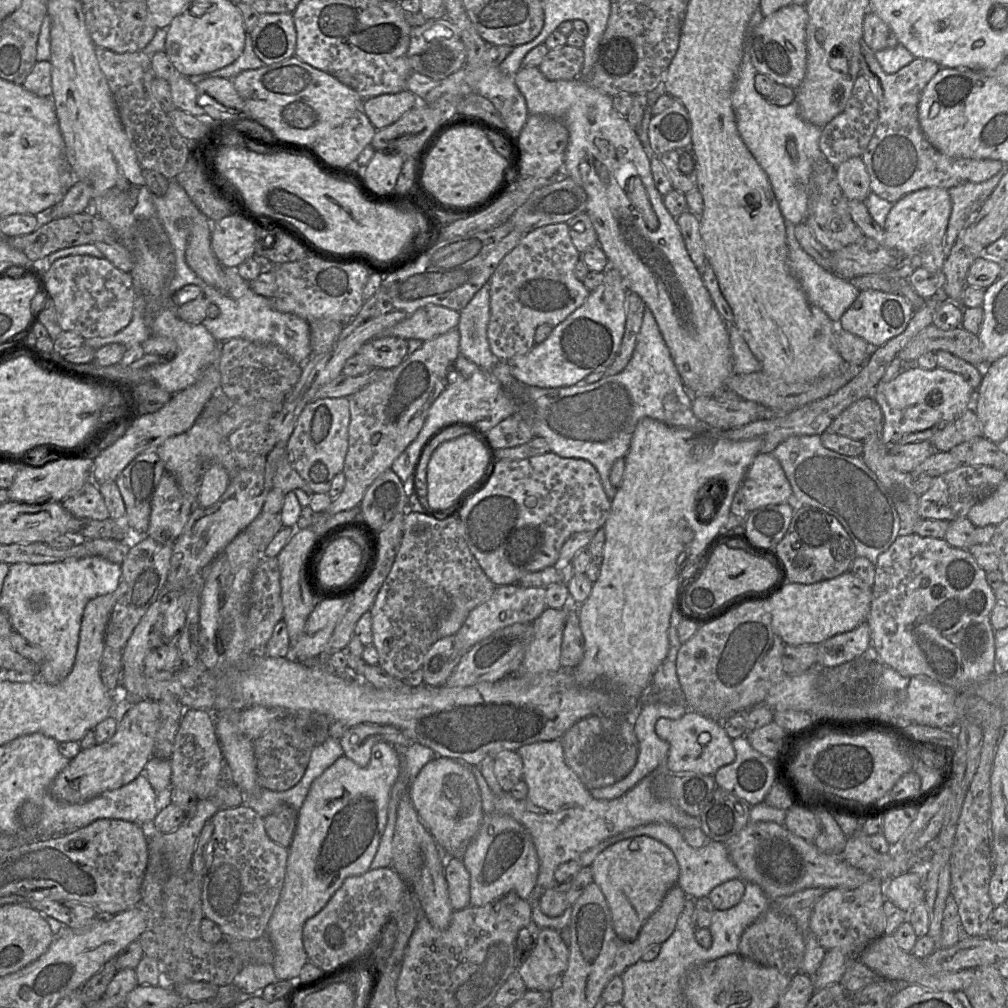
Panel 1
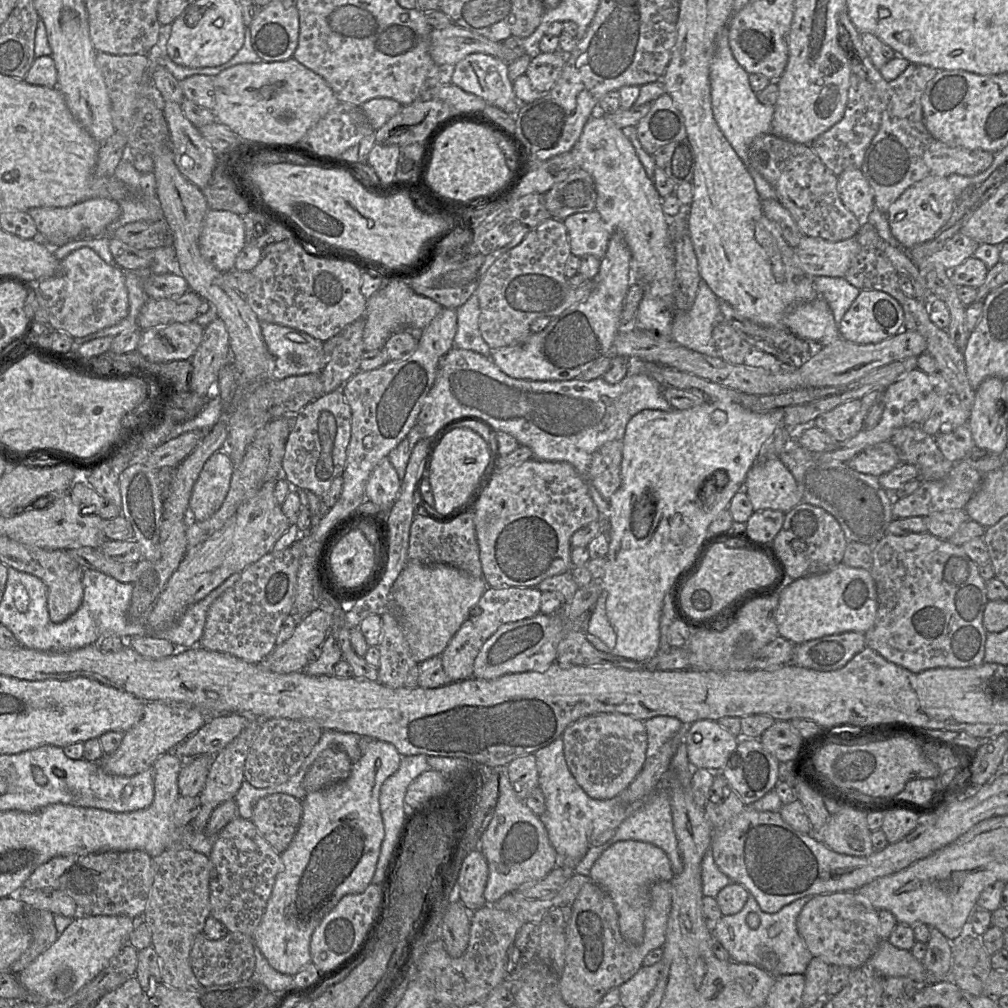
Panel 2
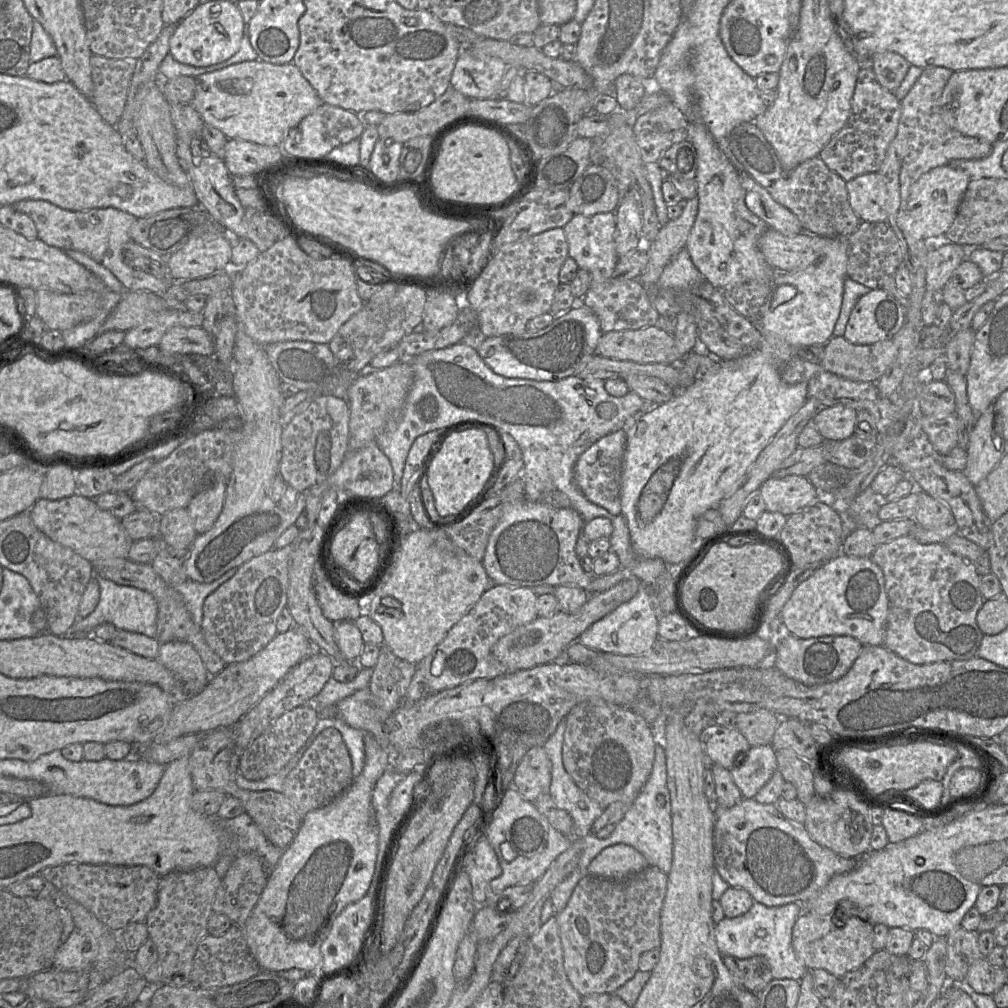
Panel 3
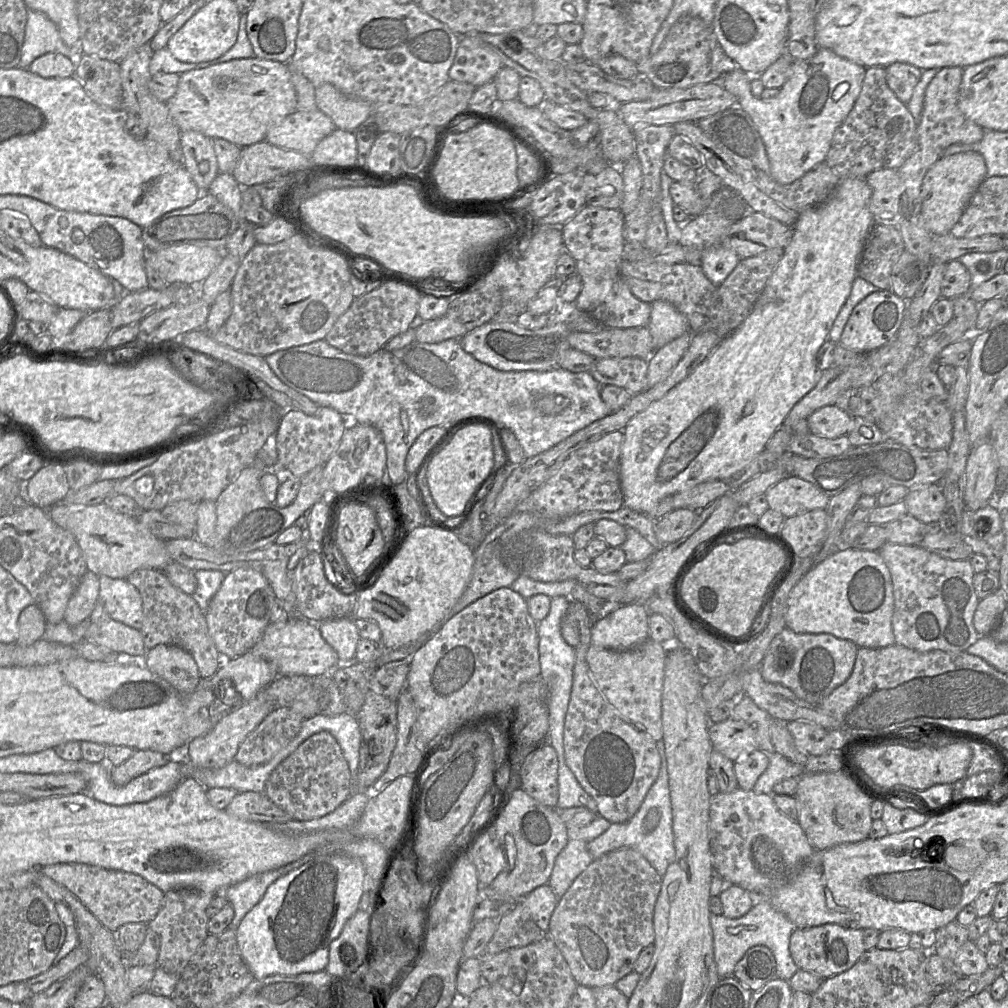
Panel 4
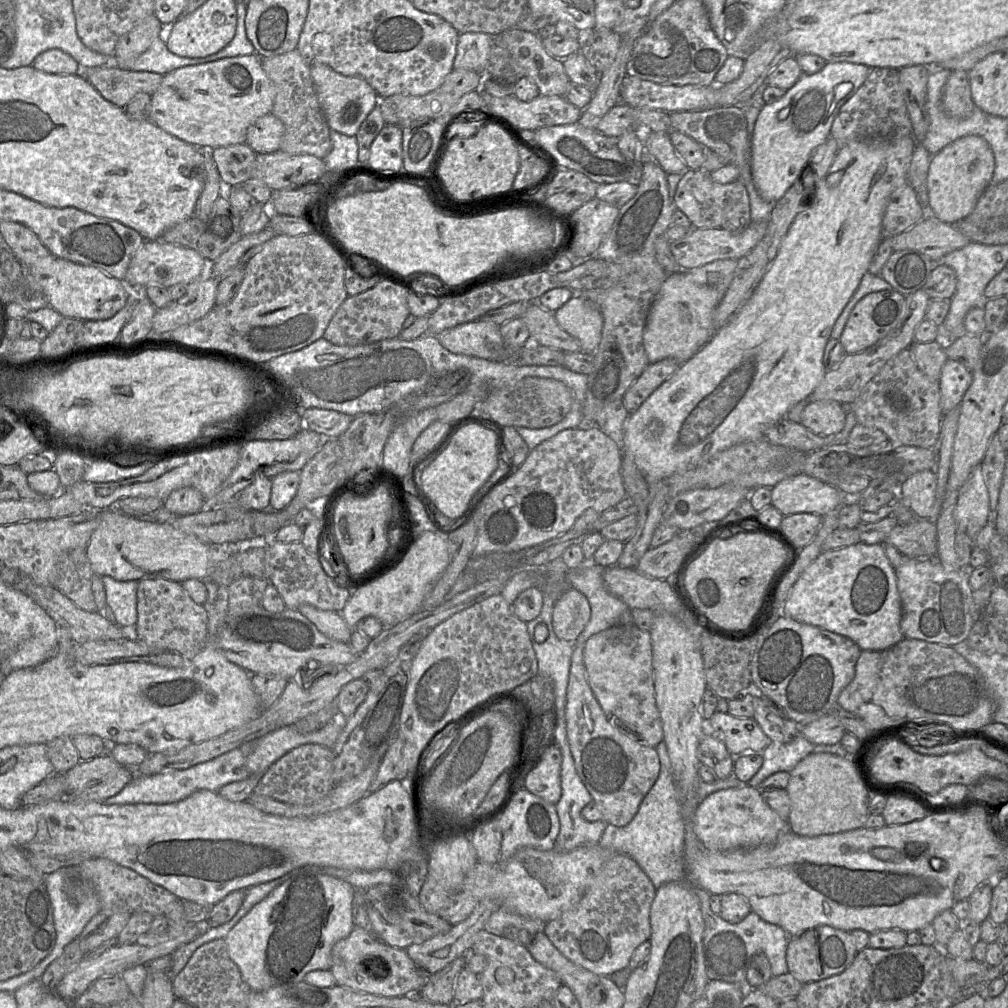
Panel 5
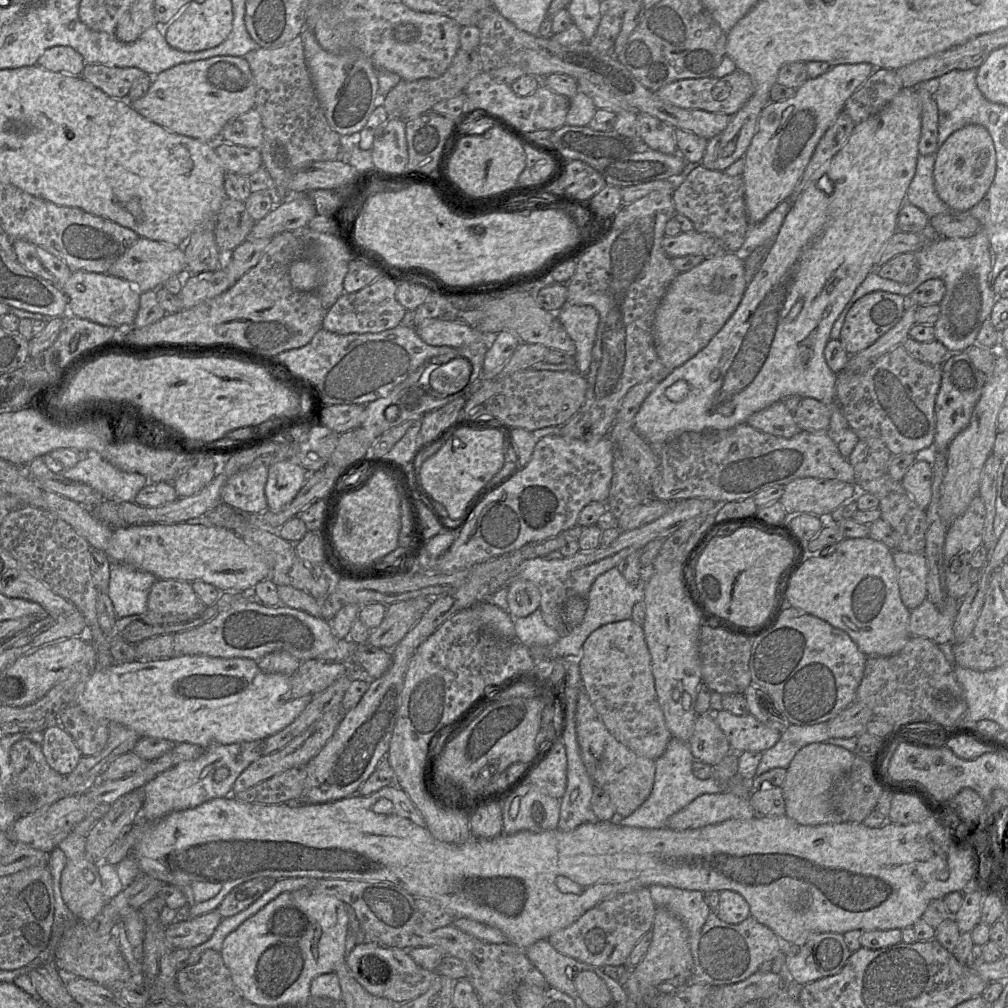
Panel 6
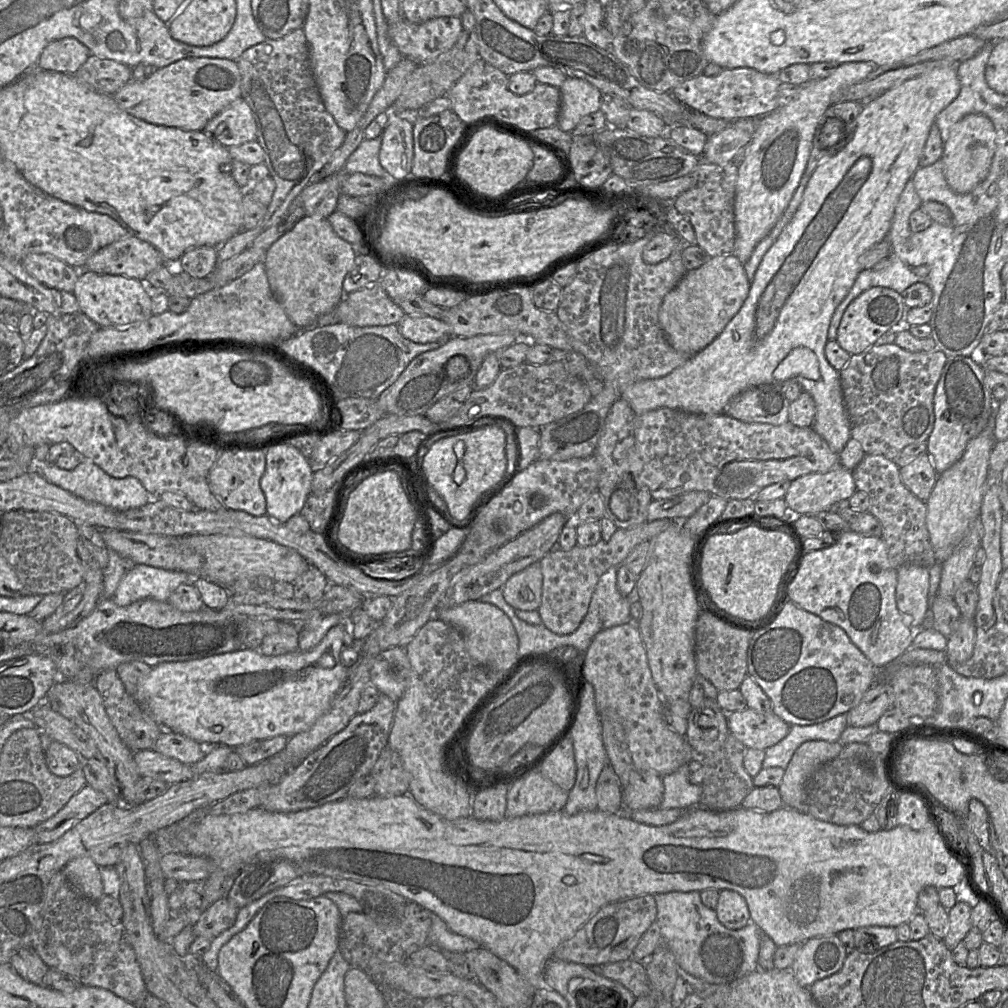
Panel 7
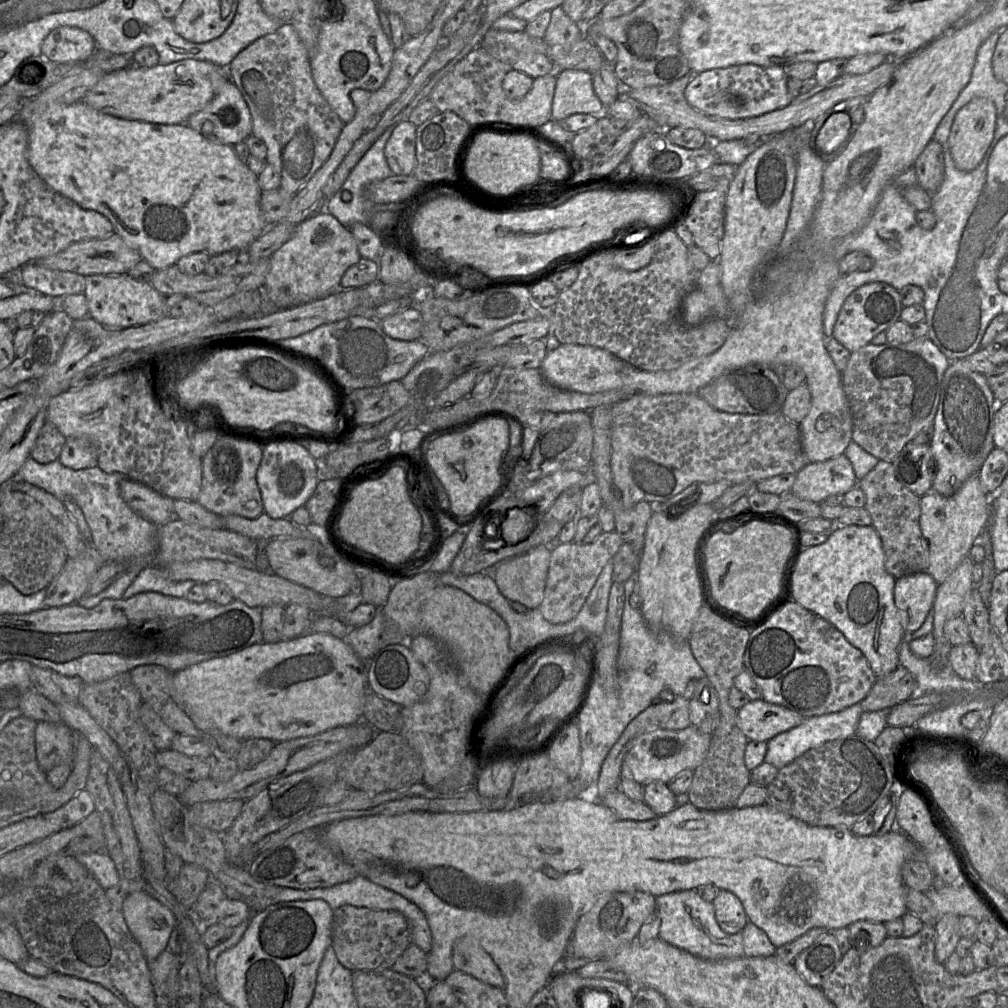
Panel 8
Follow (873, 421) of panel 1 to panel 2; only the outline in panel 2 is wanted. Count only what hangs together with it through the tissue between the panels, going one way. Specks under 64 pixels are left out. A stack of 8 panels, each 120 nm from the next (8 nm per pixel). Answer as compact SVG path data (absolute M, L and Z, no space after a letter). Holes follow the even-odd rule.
M861 400L845 402L833 410L822 414L814 425L831 435L839 443L855 437L864 429L865 417L861 412Z

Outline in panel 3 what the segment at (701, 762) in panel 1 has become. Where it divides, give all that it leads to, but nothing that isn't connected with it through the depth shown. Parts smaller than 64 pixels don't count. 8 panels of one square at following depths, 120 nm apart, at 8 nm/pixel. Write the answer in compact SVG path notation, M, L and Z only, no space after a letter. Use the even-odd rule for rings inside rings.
M710 724L699 735L706 758L711 764L718 764L728 770L734 761L751 748L747 739L735 728Z

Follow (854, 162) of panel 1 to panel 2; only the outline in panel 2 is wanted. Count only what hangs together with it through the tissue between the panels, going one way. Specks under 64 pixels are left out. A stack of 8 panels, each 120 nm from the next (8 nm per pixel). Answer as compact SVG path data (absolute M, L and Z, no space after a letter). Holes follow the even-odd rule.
M863 168L846 171L838 179L838 192L845 207L860 221L866 222L876 206L873 189Z

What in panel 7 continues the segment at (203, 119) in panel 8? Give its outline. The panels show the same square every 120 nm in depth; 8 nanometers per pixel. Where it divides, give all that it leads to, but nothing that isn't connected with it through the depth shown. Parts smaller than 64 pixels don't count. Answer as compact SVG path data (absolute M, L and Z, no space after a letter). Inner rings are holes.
M242 97L212 117L207 122L203 132L216 132L221 123L226 124L226 128L218 133L221 138L216 139L216 141L227 148L257 140L256 122L249 105Z

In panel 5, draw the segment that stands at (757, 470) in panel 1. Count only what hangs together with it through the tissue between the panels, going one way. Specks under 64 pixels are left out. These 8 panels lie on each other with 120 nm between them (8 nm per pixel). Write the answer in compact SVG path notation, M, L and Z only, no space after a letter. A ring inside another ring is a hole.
M805 474L788 477L771 488L771 505L783 516L797 513L811 513L823 516L844 503L845 496L837 487Z

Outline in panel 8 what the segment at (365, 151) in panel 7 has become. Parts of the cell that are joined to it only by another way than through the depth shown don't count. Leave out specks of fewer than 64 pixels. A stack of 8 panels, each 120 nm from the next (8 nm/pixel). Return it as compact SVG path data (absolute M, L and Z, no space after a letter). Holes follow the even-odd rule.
M391 125L388 127L366 151L359 162L352 168L341 188L326 204L326 211L347 228L350 228L357 223L369 225L371 208L374 203L365 198L365 187L372 182L380 181L394 175L387 164L384 148L395 126L396 125Z

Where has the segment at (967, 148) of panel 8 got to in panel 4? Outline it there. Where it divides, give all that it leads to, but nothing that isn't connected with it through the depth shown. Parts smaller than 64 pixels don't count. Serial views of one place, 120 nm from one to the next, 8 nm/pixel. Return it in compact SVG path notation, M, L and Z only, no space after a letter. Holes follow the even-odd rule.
M974 151L940 157L927 170L921 185L921 217L924 227L932 236L950 232L986 177L985 160Z

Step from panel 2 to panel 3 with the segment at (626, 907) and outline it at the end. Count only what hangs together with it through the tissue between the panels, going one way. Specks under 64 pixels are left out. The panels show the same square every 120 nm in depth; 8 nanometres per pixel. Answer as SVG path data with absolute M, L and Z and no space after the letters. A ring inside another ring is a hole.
M615 844L603 849L589 864L590 875L623 880L649 867L645 857L633 847Z

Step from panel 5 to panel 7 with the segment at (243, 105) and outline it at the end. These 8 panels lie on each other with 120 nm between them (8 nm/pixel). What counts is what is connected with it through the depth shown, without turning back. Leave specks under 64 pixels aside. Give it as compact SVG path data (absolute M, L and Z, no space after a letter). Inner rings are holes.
M195 57L156 69L142 82L131 80L113 98L122 110L146 122L203 131L212 117L241 97L240 84L241 76L235 61Z

